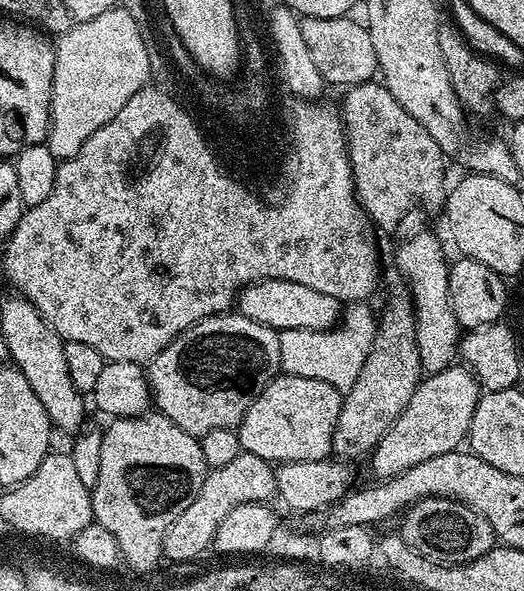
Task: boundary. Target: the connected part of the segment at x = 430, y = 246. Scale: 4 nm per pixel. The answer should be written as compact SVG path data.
M415 231L395 253L399 269L411 280L409 295L415 302L415 326L417 327L417 351L421 355L424 374L430 375L446 369L456 360L461 340L461 327L449 300L449 257L443 254L443 245L428 231Z

